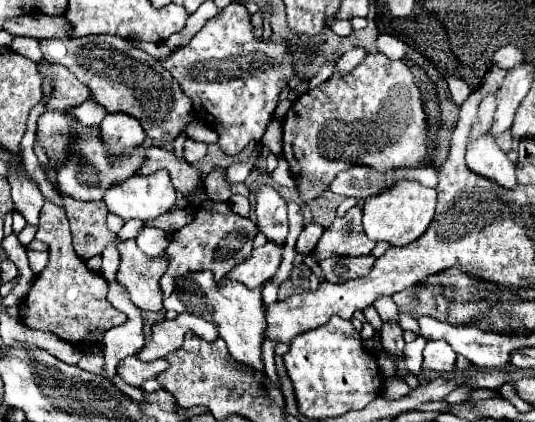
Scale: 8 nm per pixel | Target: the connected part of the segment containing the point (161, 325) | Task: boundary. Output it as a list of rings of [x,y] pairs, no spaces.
[[[179,314],[175,320],[165,318],[151,326],[151,336],[145,342],[145,346],[137,350],[137,358],[141,358],[143,362],[153,362],[157,358],[163,358],[165,354],[177,350],[183,344],[183,338],[189,330],[205,340],[217,338],[217,328],[213,326],[213,322],[209,324],[193,314]]]

